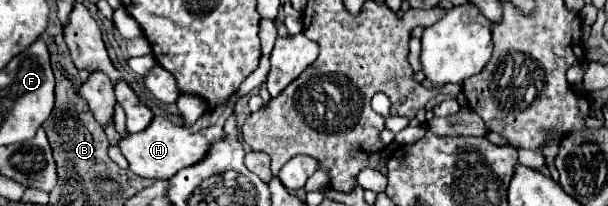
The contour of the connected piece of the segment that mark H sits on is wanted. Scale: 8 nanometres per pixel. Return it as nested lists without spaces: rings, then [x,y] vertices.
[[[261,20],[259,38],[263,42],[263,58],[261,58],[261,64],[259,68],[249,74],[243,84],[239,86],[239,90],[221,106],[209,110],[207,114],[203,114],[195,124],[191,126],[179,126],[179,124],[173,124],[169,122],[167,118],[153,118],[153,122],[149,124],[147,130],[139,132],[139,134],[129,134],[127,138],[123,138],[119,142],[119,148],[123,152],[123,156],[129,160],[129,168],[141,176],[141,178],[155,178],[155,180],[169,180],[171,176],[175,176],[181,168],[187,168],[187,166],[193,166],[197,162],[201,162],[205,156],[207,156],[207,150],[213,142],[219,142],[223,140],[227,134],[223,130],[225,126],[225,120],[233,114],[233,106],[239,98],[251,94],[257,86],[261,86],[265,82],[265,76],[269,74],[269,55],[271,54],[271,48],[275,45],[275,40],[277,40],[278,31],[273,24],[273,20]]]

